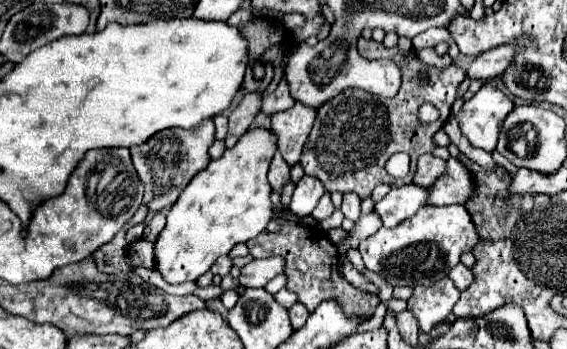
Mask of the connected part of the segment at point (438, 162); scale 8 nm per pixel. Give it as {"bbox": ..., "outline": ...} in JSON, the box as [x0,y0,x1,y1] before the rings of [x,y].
{"bbox":[414,155,446,187],"outline":[[[422,155],[418,159],[418,171],[414,177],[416,185],[426,185],[432,187],[440,175],[446,173],[446,161],[434,155]]]}

